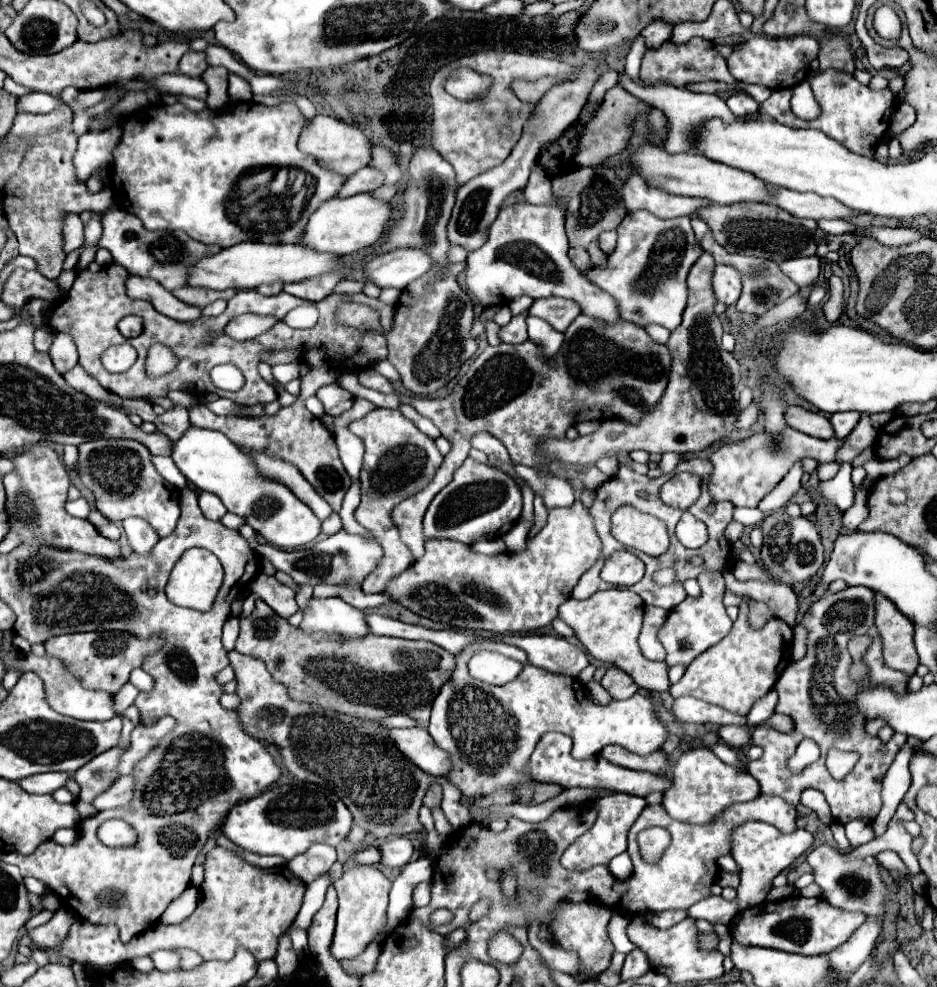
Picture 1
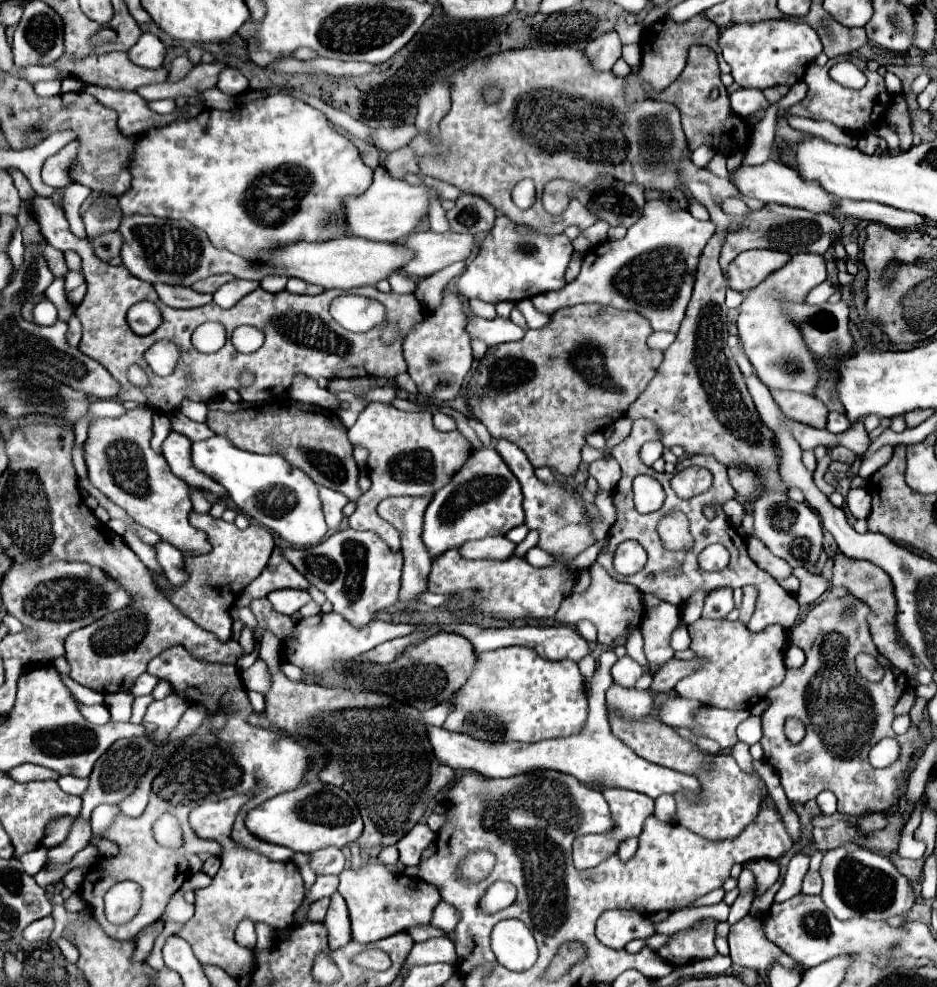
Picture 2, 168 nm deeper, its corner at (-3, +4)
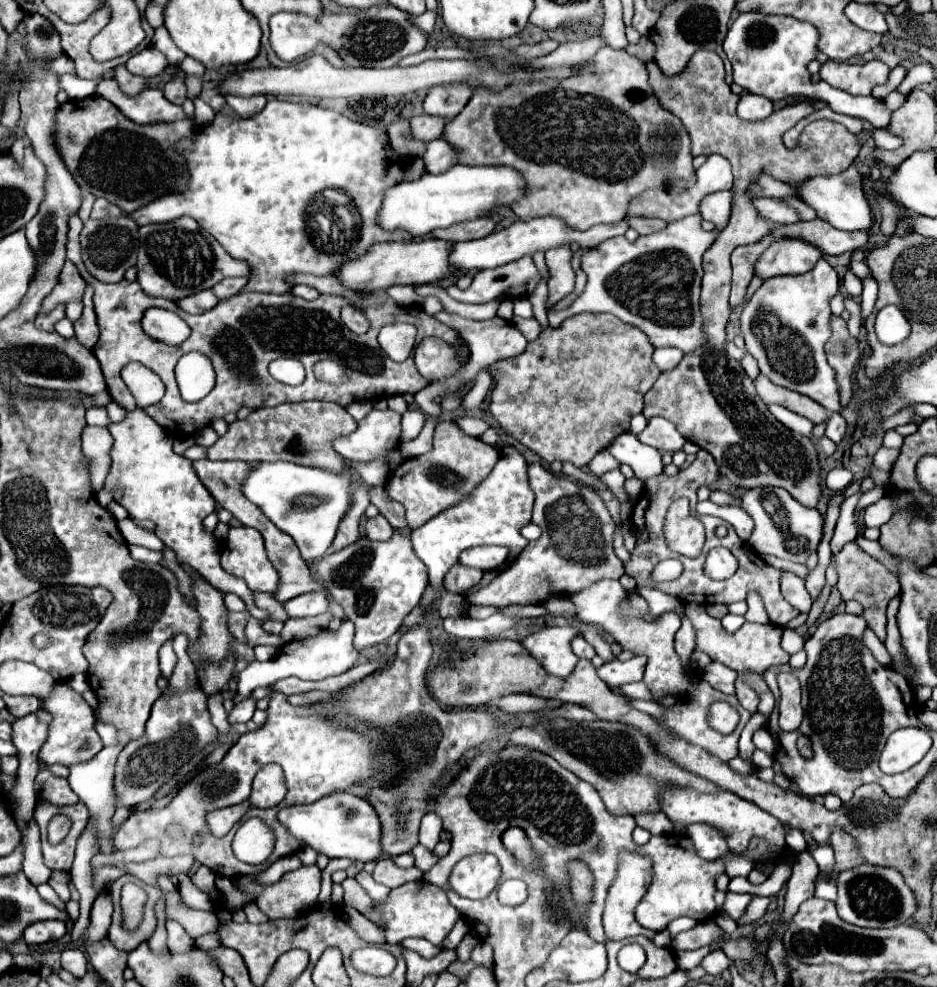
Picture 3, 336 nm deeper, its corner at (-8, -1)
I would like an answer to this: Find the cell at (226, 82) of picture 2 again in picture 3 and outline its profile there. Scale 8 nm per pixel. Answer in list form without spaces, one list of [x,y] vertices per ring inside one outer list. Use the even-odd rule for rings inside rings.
[[[226,95],[226,103],[242,117],[252,117],[258,111],[262,111],[262,107],[266,105],[266,97],[264,95],[256,95],[256,97],[236,97],[236,95]]]

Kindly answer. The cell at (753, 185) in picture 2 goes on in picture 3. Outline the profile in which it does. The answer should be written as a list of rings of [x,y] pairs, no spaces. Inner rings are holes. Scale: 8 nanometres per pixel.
[[[850,165],[844,173],[832,175],[832,177],[812,177],[808,181],[800,181],[800,185],[792,185],[798,199],[802,199],[806,205],[810,205],[816,215],[824,221],[828,221],[836,229],[846,231],[866,231],[872,225],[872,215],[868,201],[862,191],[862,179],[854,165]]]

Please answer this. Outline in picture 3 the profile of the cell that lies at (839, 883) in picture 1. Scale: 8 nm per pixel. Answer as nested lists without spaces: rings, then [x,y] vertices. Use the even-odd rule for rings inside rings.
[[[862,863],[858,867],[840,871],[836,877],[836,885],[836,911],[840,913],[840,919],[858,927],[896,927],[900,923],[908,923],[918,909],[916,895],[906,885],[902,873],[892,867]]]

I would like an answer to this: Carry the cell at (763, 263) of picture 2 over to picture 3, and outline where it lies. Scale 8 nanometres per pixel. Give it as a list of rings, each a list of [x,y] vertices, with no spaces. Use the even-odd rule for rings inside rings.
[[[778,239],[762,253],[760,261],[756,261],[754,275],[766,279],[776,275],[806,273],[820,257],[822,253],[814,245],[796,239]]]

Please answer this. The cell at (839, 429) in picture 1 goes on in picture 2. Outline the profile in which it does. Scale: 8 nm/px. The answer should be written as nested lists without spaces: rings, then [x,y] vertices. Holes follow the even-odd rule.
[[[829,412],[829,418],[827,418],[827,430],[833,432],[833,434],[839,434],[839,432],[845,432],[849,428],[849,420],[845,414],[839,414],[839,412]]]

